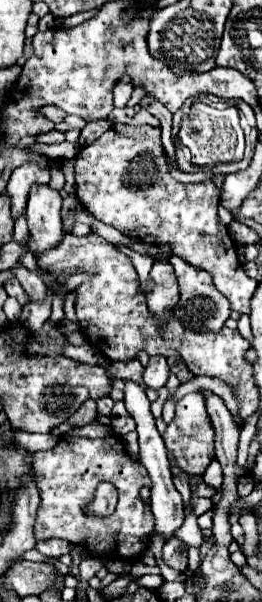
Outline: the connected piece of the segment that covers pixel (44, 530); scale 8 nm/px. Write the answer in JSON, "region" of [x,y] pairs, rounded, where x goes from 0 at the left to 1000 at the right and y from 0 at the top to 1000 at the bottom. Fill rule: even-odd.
{"region":[[[252,723],[221,733],[221,739],[206,746],[130,752],[130,792],[137,792],[145,812],[153,812],[153,829],[160,829],[153,846],[145,846],[145,862],[137,862],[137,872],[130,872],[137,895],[229,892],[229,895],[252,895],[267,902],[305,902],[305,905],[336,909],[374,925],[481,929],[481,932],[534,929],[542,919],[565,912],[565,892],[588,879],[588,862],[580,862],[580,852],[573,852],[565,839],[534,829],[534,809],[573,806],[573,792],[557,789],[557,779],[542,776],[542,769],[511,766],[481,752],[481,739],[450,723],[412,723],[412,726],[389,726],[389,729]],[[382,799],[412,799],[412,802],[443,806],[443,812],[450,812],[443,849],[420,859],[389,859],[389,862],[321,852],[321,842],[359,826],[366,806]]]}

